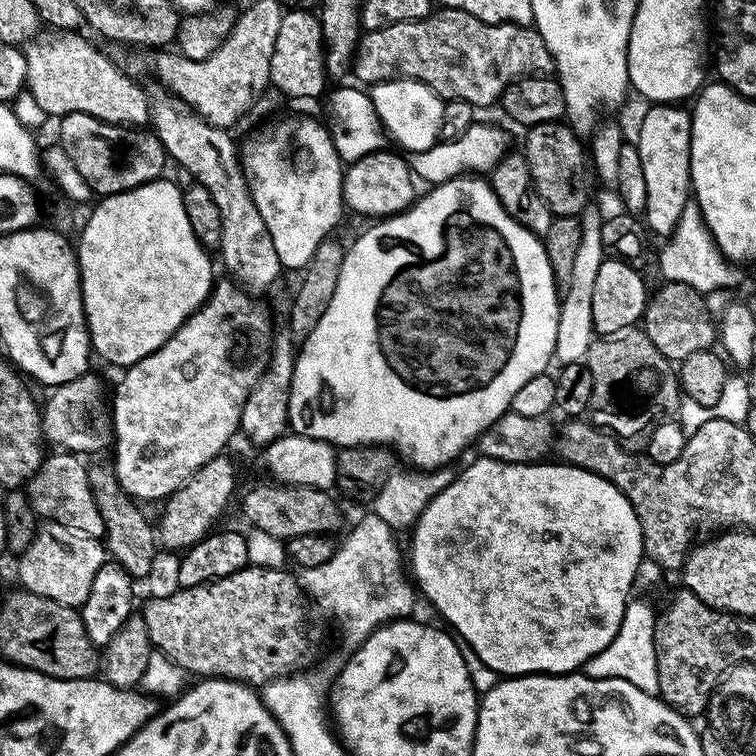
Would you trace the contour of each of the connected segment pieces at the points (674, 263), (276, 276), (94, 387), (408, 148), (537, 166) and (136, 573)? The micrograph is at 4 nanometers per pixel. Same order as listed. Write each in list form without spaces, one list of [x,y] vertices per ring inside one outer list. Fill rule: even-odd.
[[[689,202],[686,210],[682,210],[682,218],[678,218],[678,226],[672,231],[668,243],[672,244],[666,245],[660,252],[660,272],[665,281],[685,283],[701,294],[719,288],[736,290],[743,282],[745,269],[720,253],[696,203]]]
[[[164,94],[161,100],[152,100],[151,127],[156,133],[156,137],[162,142],[165,153],[172,156],[192,175],[191,179],[195,183],[206,186],[210,190],[214,203],[218,206],[218,214],[222,214],[222,242],[218,249],[218,255],[224,259],[224,268],[229,277],[239,287],[249,294],[261,294],[268,292],[280,280],[282,269],[278,250],[274,250],[274,241],[270,238],[270,230],[266,230],[266,222],[262,222],[262,214],[258,214],[258,206],[252,197],[252,191],[248,188],[248,178],[244,174],[244,165],[238,155],[238,144],[232,141],[232,132],[226,128],[219,128],[210,122],[206,122],[188,107],[181,100],[173,98],[171,95]]]
[[[85,374],[74,378],[65,384],[55,385],[48,396],[48,401],[43,401],[40,425],[44,428],[44,439],[49,445],[57,449],[73,454],[85,454],[84,452],[100,452],[104,447],[111,445],[114,440],[112,430],[112,417],[106,400],[100,397],[100,380],[93,374]]]
[[[403,78],[383,80],[380,84],[371,85],[370,95],[377,117],[391,143],[401,144],[405,153],[427,151],[440,140],[445,101],[430,86]]]
[[[546,122],[545,124],[534,124],[527,129],[524,136],[524,148],[522,154],[526,158],[526,166],[530,170],[530,178],[542,194],[546,206],[550,206],[553,217],[575,216],[579,217],[584,209],[589,207],[588,200],[588,176],[590,180],[590,164],[586,159],[586,148],[580,145],[581,137],[571,126],[564,122]]]
[[[89,467],[90,490],[94,494],[94,502],[98,506],[98,514],[104,523],[102,543],[107,555],[122,570],[126,570],[133,578],[145,578],[150,572],[154,558],[158,551],[158,532],[150,521],[144,517],[139,503],[126,495],[118,482],[115,471],[111,467]]]

